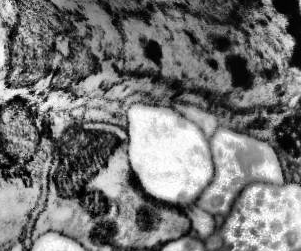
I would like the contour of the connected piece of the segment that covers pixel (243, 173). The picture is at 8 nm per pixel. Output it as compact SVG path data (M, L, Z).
M221 126L211 138L211 152L213 152L213 162L215 162L215 178L199 196L197 206L213 216L227 216L237 194L251 182L267 182L267 184L285 182L279 156L273 150L273 146L269 146L269 142L265 140L257 140L249 134Z

